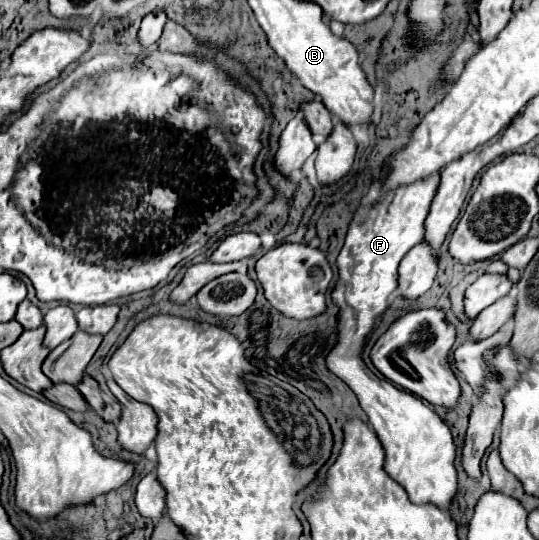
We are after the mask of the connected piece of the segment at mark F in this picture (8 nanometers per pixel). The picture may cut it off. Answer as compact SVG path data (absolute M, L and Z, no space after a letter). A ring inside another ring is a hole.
M382 168L372 178L370 190L362 198L366 204L360 204L348 228L344 248L338 254L340 280L332 292L334 302L340 306L338 346L334 346L326 362L330 370L356 392L358 400L362 400L360 404L386 450L386 472L406 488L414 504L434 504L448 510L458 492L458 476L454 466L456 444L448 426L422 400L396 388L384 378L374 376L374 372L368 370L360 358L366 334L372 330L374 320L388 308L388 296L398 286L398 264L402 256L422 240L426 210L430 210L440 178L438 172L410 186L384 190L388 174L390 168Z

